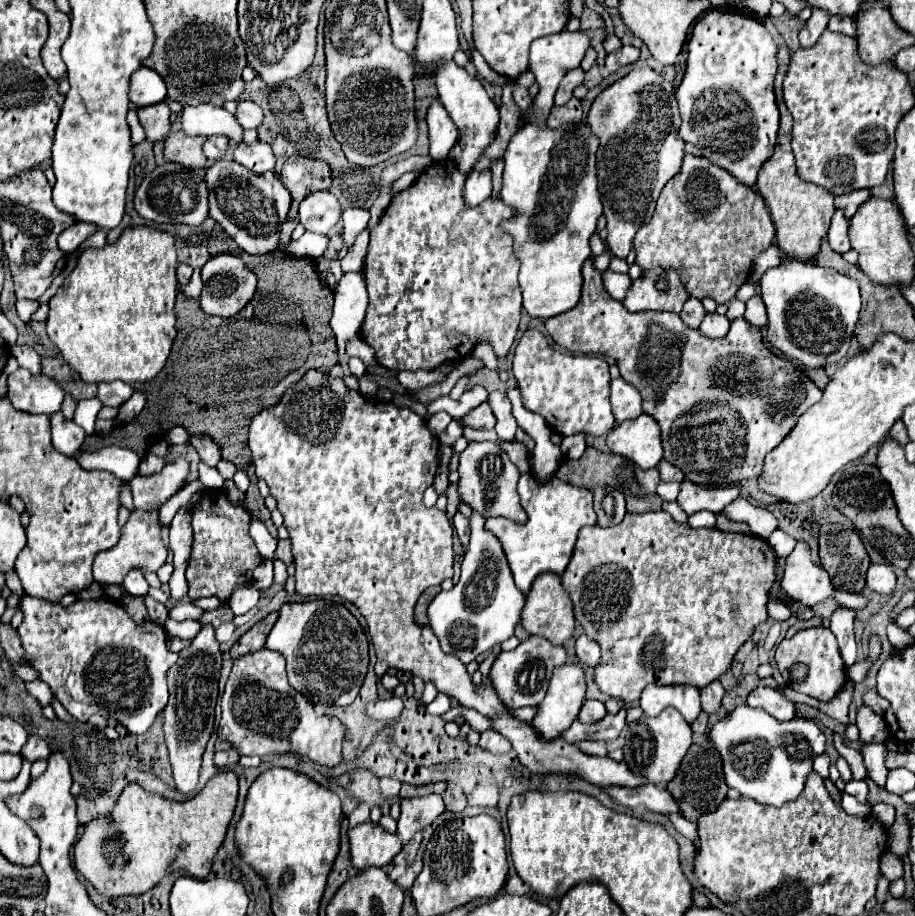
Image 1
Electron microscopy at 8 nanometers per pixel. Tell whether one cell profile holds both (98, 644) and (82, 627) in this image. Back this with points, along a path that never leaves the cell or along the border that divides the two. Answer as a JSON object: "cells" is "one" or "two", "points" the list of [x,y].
{"cells":"one","points":[[102,629]]}

